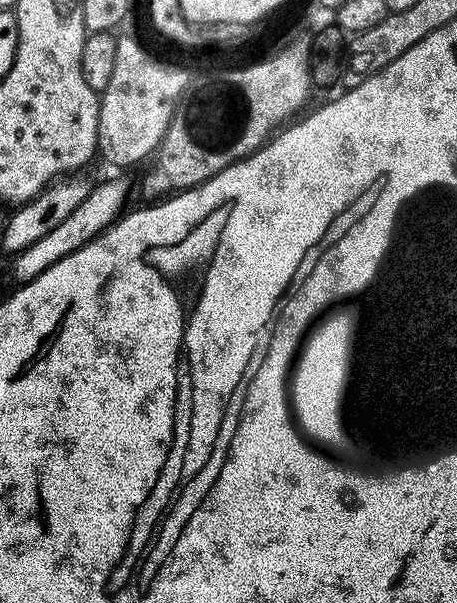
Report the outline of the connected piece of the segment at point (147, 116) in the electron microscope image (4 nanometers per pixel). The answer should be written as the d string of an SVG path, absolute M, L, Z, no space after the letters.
M120 37L113 76L99 100L101 158L103 154L104 160L115 166L135 166L146 158L148 161L158 150L188 81L189 74L181 67L158 62L135 38Z

